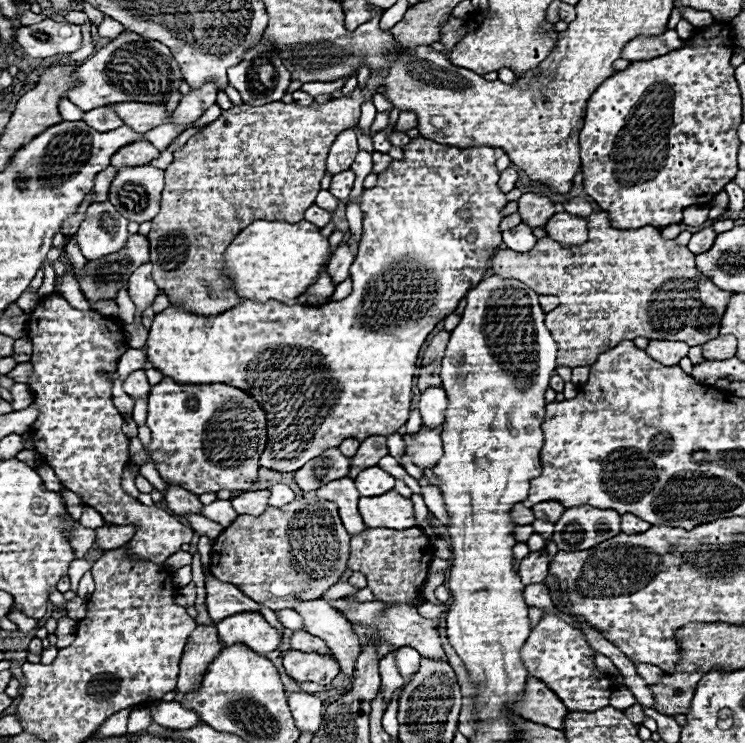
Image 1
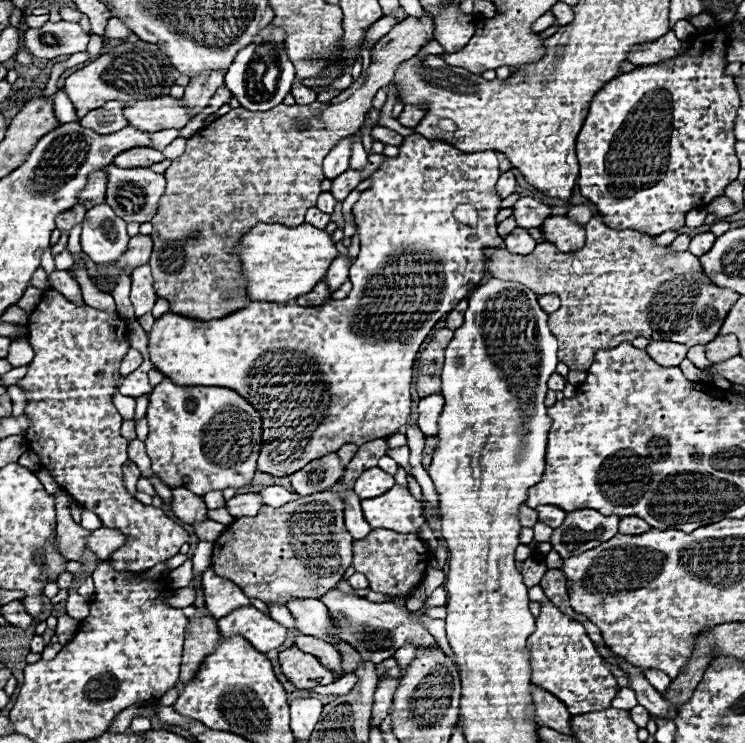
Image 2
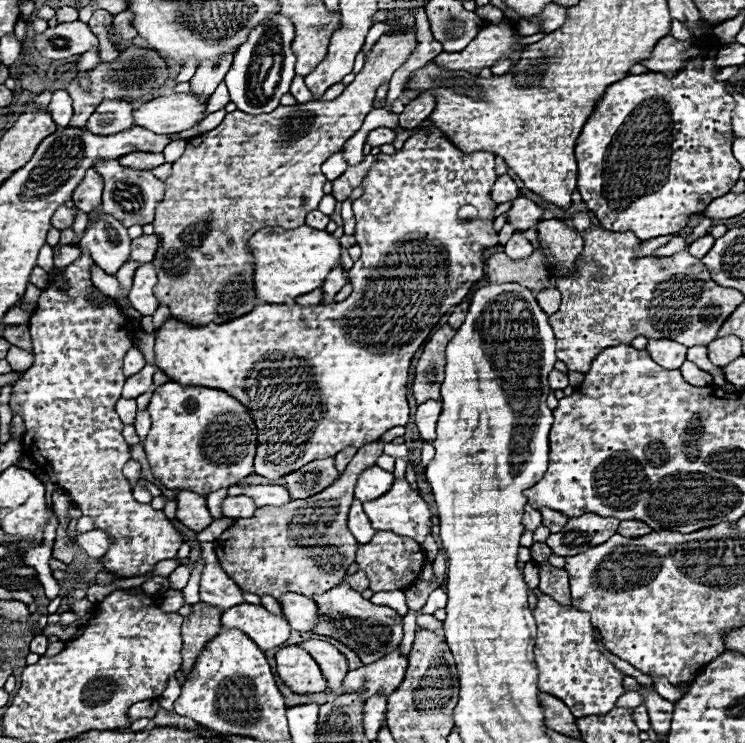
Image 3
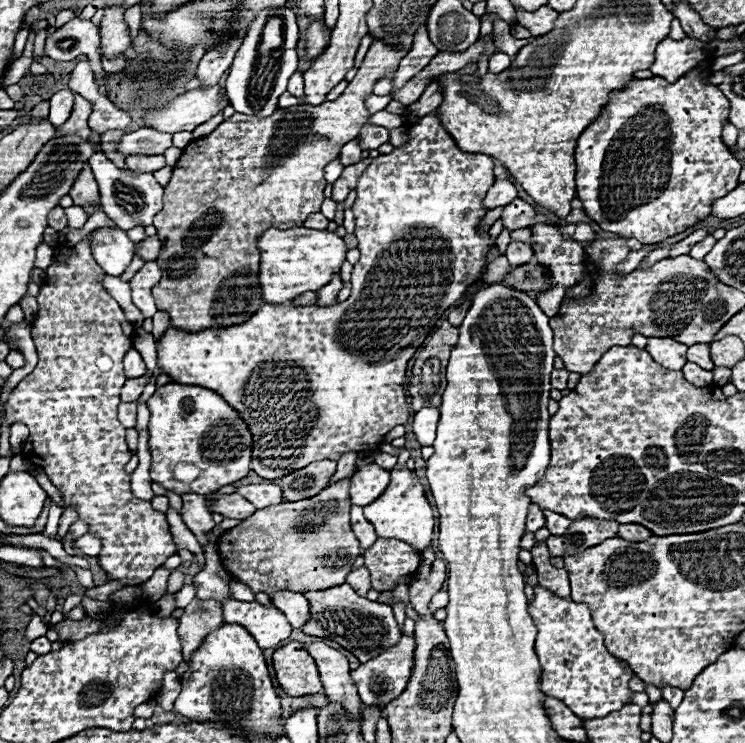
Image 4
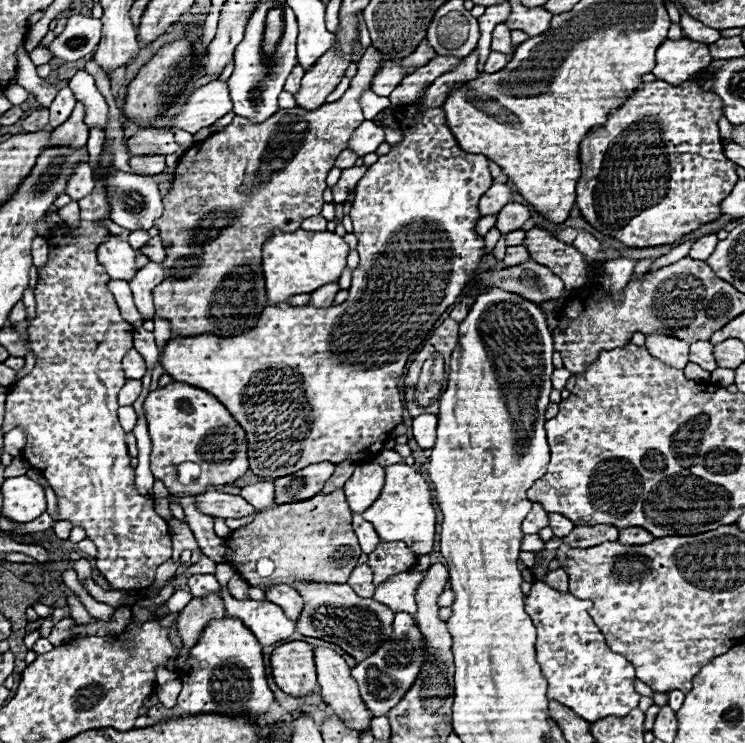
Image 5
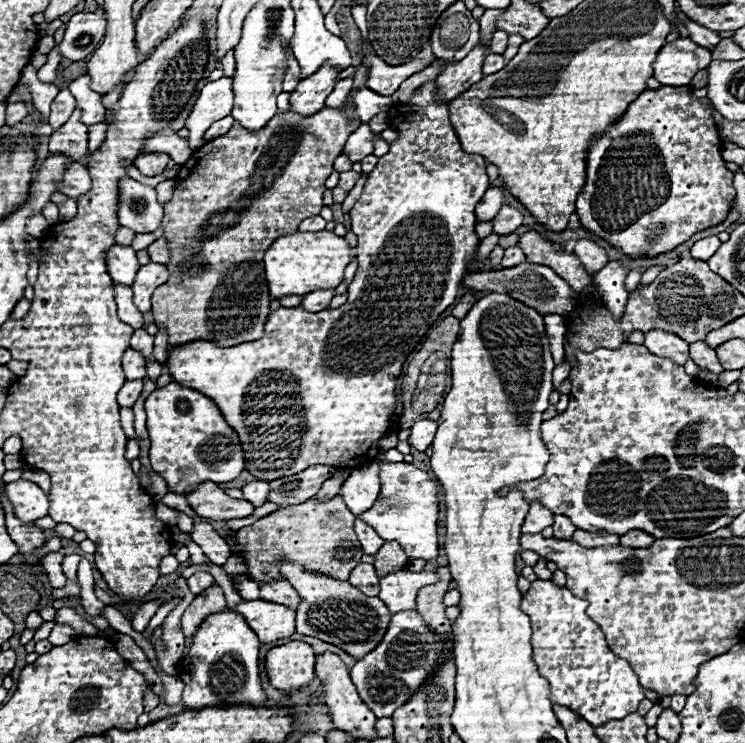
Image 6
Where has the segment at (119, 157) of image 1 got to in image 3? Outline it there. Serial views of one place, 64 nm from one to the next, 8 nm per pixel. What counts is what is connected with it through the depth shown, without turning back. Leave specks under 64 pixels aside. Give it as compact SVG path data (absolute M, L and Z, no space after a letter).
M132 152L132 154L126 154L126 156L118 158L118 162L126 168L152 170L152 168L164 164L164 156L162 154L152 154L152 152Z

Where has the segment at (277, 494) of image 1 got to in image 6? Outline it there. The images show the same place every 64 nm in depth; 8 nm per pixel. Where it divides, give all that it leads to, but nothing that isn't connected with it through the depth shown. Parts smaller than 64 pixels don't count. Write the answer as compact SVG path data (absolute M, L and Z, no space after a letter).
M254 480L246 486L242 486L242 492L244 492L244 500L252 502L254 506L262 506L266 502L266 496L268 496L268 482Z

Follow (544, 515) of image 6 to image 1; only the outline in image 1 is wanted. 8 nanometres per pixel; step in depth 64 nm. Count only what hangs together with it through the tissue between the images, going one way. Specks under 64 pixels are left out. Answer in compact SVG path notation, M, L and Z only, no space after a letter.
M516 504L514 510L512 510L512 520L518 524L518 526L528 526L532 524L536 518L534 518L534 512L530 508L524 508L522 504Z

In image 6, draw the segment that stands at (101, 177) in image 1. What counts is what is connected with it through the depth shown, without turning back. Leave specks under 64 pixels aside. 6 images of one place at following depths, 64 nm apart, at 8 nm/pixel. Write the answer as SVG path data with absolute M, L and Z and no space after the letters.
M80 162L68 164L64 178L58 184L58 192L66 194L70 198L76 198L76 196L86 194L88 190L90 190L90 176L88 176L86 168Z

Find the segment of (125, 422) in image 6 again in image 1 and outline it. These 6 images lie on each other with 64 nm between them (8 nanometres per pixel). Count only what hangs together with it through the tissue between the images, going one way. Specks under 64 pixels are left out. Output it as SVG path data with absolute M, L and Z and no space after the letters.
M116 376L116 380L114 380L114 396L112 396L112 400L114 400L114 406L118 408L118 412L122 414L122 416L132 416L132 408L134 408L134 400L130 400L130 396L126 396L124 392L122 392L122 382L120 382L120 378Z

